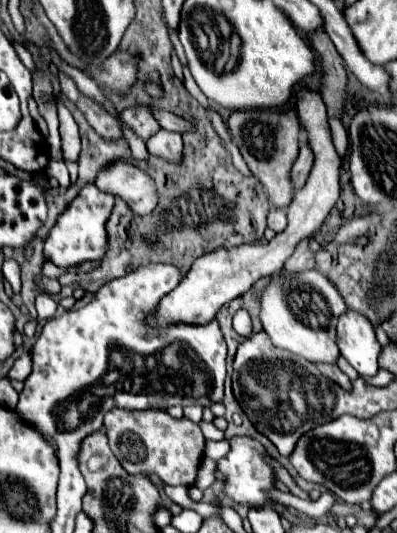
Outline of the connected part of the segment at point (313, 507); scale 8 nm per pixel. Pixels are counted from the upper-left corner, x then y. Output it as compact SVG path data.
M274 489L272 496L274 496L276 500L280 498L288 507L295 508L315 517L321 517L330 513L334 504L334 496L329 492L322 493L320 498L313 502L305 498L292 496L292 493L280 492L280 490L277 489Z

